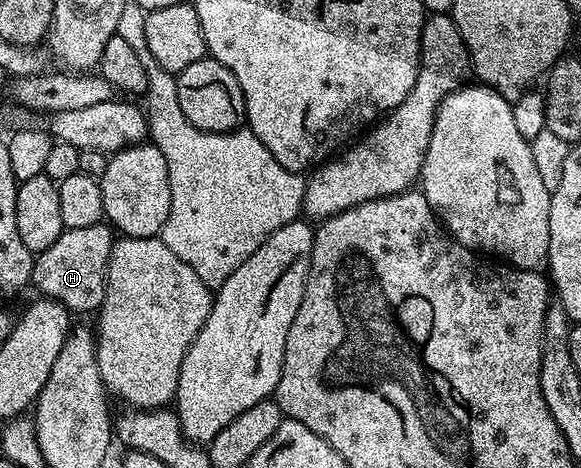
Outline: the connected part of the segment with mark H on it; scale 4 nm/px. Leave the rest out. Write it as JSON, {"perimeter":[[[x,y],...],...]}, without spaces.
{"perimeter":[[[104,221],[87,228],[62,230],[59,240],[55,240],[51,248],[40,251],[34,257],[32,289],[37,289],[38,295],[63,304],[74,315],[92,315],[100,311],[105,299],[105,267],[109,264],[114,241],[114,227]]]}

